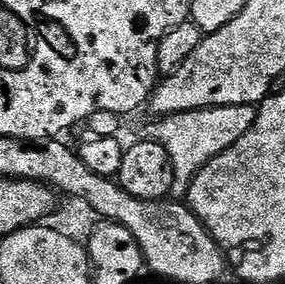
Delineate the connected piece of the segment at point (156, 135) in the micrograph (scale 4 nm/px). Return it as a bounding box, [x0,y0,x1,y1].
[148,104,258,194]

